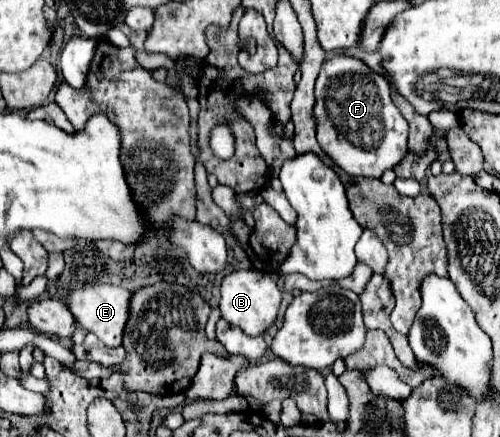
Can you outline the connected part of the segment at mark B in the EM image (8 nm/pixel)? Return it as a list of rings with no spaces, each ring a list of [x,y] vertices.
[[[234,270],[220,284],[220,316],[248,336],[262,336],[278,316],[282,292],[276,280],[260,270]]]

